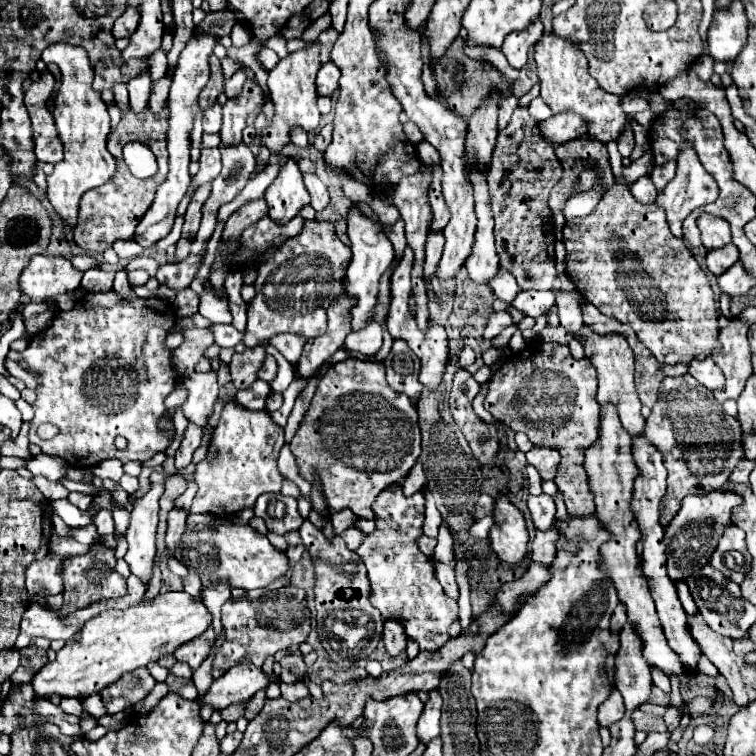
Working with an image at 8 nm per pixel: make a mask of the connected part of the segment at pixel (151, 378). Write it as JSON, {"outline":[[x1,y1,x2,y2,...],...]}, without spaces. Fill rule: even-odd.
{"outline":[[115,291,89,293,81,297,71,311,57,313,53,323,29,341,29,347,25,351,9,351,5,359,7,371,13,377,21,379,25,387,31,387,37,393,37,401,33,403,35,417,29,429,29,441,39,445,43,453,57,455,79,469,93,467,107,459,119,459,123,463,147,461,157,451,165,451,171,439,159,433,157,419,167,413,163,401,175,389,177,381,177,373,171,367,171,351,165,347,165,337,173,325,175,311,171,303,163,299,121,297],[19,361,25,361,27,369,23,369],[111,405,125,405,125,409,113,411],[41,423,53,423,59,427,59,435,49,441,41,439,37,435,37,427],[117,435,123,435,129,441,127,449,115,449,113,441]]}

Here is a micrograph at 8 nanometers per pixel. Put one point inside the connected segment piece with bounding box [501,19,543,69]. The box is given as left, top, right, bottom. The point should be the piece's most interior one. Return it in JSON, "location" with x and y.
{"location":[516,49]}

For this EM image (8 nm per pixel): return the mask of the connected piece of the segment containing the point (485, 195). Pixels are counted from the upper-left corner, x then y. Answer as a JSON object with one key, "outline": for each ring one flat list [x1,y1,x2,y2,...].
{"outline":[[473,175,473,195,475,195,475,215,477,215,477,231,475,243,465,267,469,271,471,281,477,285,485,285,493,279,499,269,499,257,493,243,493,215,489,209,489,189,483,175]]}

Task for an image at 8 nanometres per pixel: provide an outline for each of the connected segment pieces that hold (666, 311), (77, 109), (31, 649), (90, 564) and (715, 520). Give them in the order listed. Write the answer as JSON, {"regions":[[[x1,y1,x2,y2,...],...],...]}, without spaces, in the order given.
{"regions":[[[615,185,603,193,601,201,589,215,575,217,565,223,563,241,567,247,565,271,577,291,607,317,629,325,657,361,669,365,691,365,693,359,703,361,713,349,717,349,719,325,713,289,687,243,673,237,669,231,663,209,657,205,641,205,633,199,629,189]],[[65,43,49,45,41,57,45,63,55,63,61,71,59,93,53,103,53,119,63,143,63,161,59,161,53,173,47,177,47,197,57,211,63,225,75,229,79,217,79,201,85,191,105,185,115,173,115,159,107,151,109,113,101,95,93,91,93,67,89,55,81,47,69,47]],[[34,637,25,649,21,649,21,665,11,675,13,683,29,683,31,681,31,677,47,663,45,653,50,648,50,643,49,639]],[[101,541,93,543,89,553,65,559,65,565,61,567,61,577,63,577,63,605,57,611,57,615,65,617,77,609,85,609,91,603,103,601,103,599,119,599,127,595,127,583,123,575,115,571,115,549,107,549]],[[717,489,707,495,689,495,683,499,679,513,665,527,665,545,667,545,667,571,673,581,687,579,695,575,703,565,709,563,713,549,717,549,717,541,731,525,731,509,741,505,743,497,735,491]]]}

